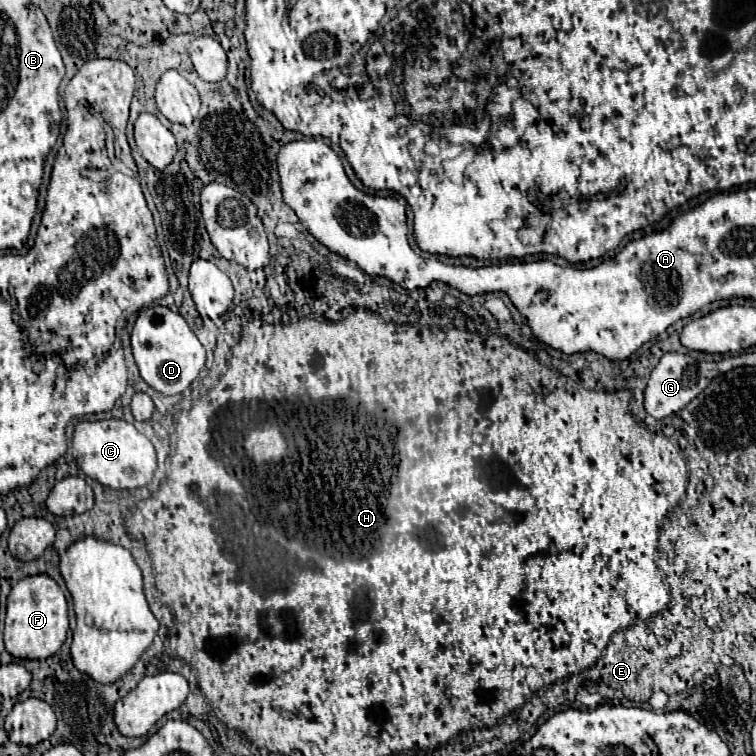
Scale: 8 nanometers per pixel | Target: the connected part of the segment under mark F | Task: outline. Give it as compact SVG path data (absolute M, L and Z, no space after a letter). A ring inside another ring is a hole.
M45 574L27 576L11 588L7 598L7 616L3 630L5 648L11 656L27 660L45 660L59 652L61 644L65 642L67 630L67 600L53 578Z

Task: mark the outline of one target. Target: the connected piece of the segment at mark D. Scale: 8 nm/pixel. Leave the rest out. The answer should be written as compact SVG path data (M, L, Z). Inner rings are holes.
M151 306L139 312L139 318L131 332L133 358L139 366L141 378L157 392L173 396L189 388L205 366L205 348L189 328L185 318L171 312L167 306Z

